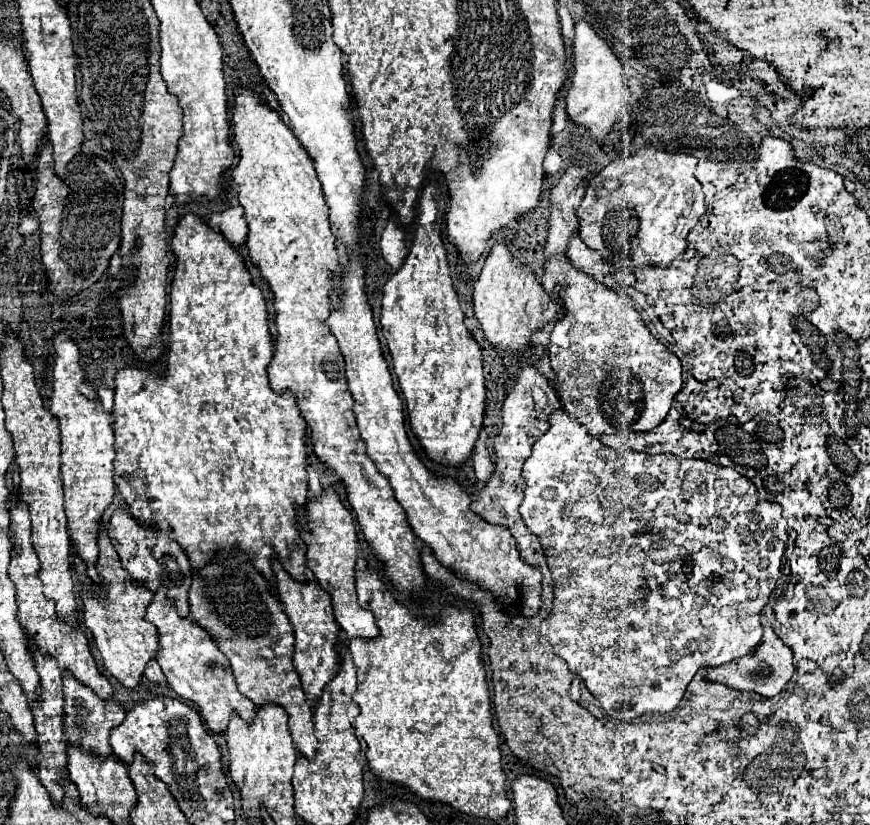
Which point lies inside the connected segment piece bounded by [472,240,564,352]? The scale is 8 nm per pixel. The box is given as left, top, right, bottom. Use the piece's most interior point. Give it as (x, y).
(510, 303)

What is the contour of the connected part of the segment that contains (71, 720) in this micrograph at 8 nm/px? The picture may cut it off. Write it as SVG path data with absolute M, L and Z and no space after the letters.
M68 670L62 672L62 682L64 682L64 740L72 742L72 744L80 744L86 750L94 750L98 754L112 754L110 750L110 728L118 726L124 716L126 710L124 706L116 700L116 698L108 698L102 700L92 688L86 688L82 682L78 682Z

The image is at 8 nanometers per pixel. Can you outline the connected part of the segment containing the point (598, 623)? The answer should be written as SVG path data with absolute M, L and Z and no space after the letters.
M564 408L552 410L548 422L548 432L542 434L538 442L534 442L532 456L524 464L522 476L526 480L526 498L520 506L520 514L528 530L540 538L548 568L554 578L554 604L552 612L542 620L540 634L550 642L554 652L568 662L570 670L586 684L586 688L598 698L600 708L604 708L608 716L616 720L632 720L646 712L670 712L680 704L684 690L698 672L698 668L732 662L740 656L750 654L758 646L762 638L760 612L774 590L788 540L782 508L774 502L758 502L754 484L734 468L724 468L708 460L696 458L684 460L674 454L650 456L634 450L614 450L602 444L596 436L590 436L590 432L582 428L582 424L574 422L564 412Z

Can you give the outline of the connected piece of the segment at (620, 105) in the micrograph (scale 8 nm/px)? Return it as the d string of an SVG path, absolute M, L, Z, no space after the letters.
M586 20L576 22L574 36L574 56L572 56L572 76L570 88L566 92L566 112L568 116L584 128L590 128L600 142L612 128L612 124L622 116L626 102L630 98L630 88L622 74L622 64L610 50L610 46L586 24Z

